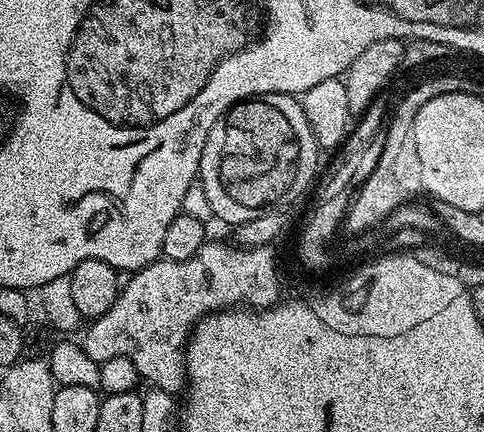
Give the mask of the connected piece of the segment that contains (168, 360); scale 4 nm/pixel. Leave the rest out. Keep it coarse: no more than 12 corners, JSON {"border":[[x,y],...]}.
{"border":[[274,248],[132,272],[81,346],[178,394],[196,321],[280,300]]}

